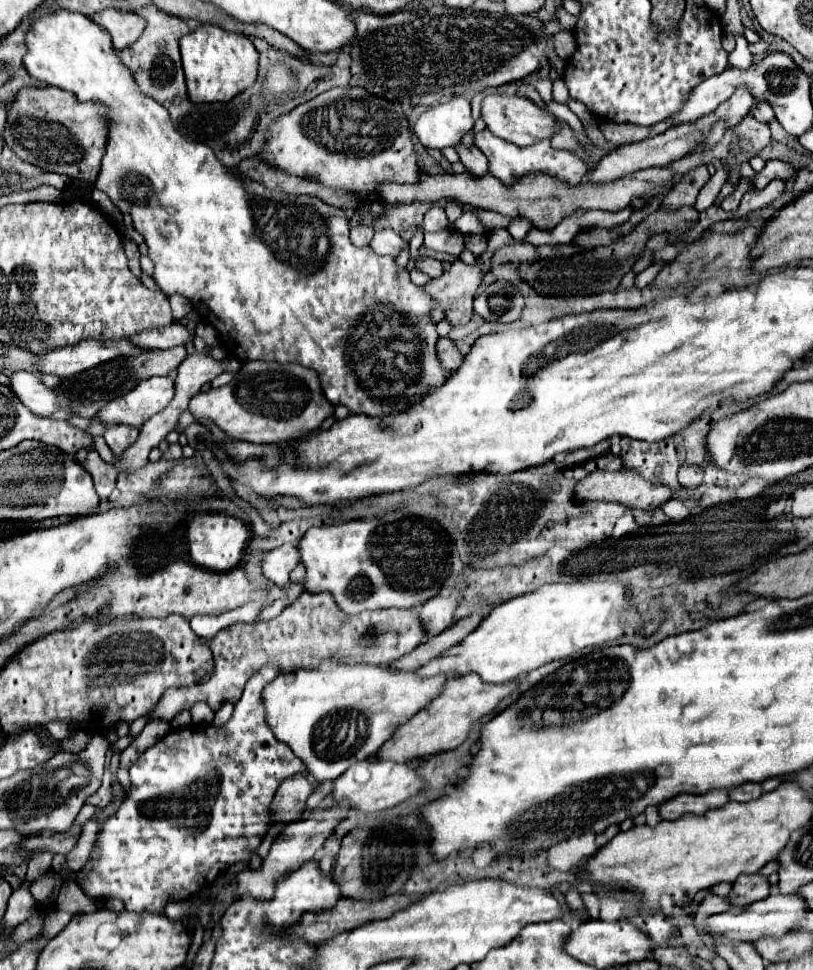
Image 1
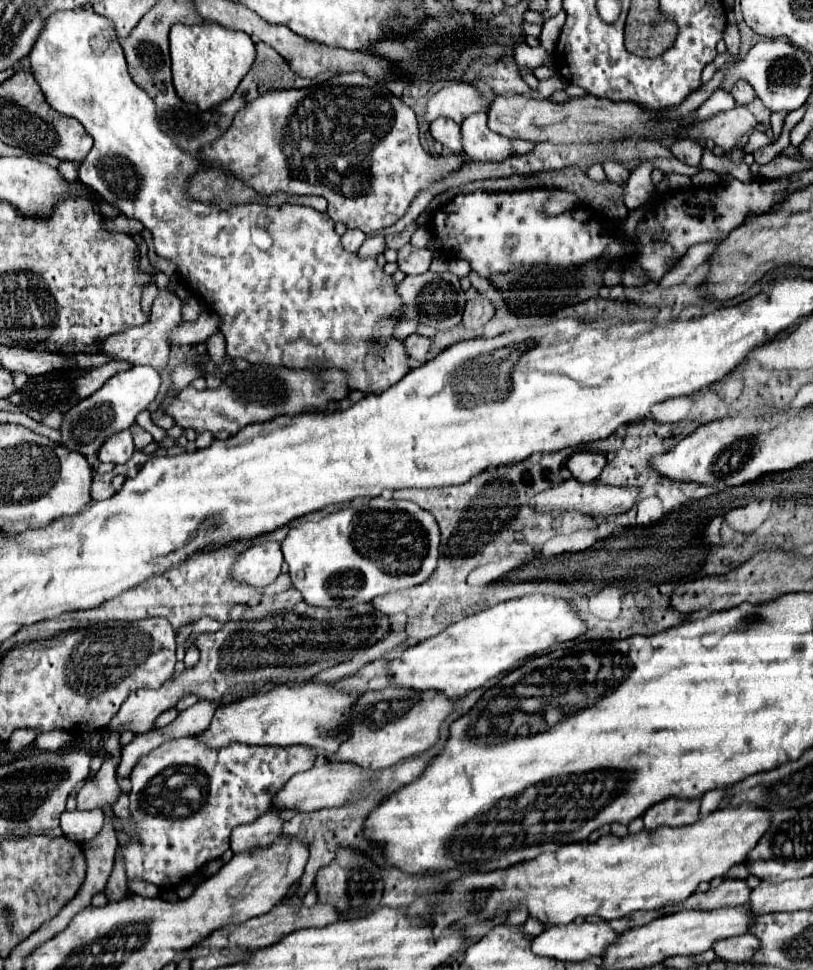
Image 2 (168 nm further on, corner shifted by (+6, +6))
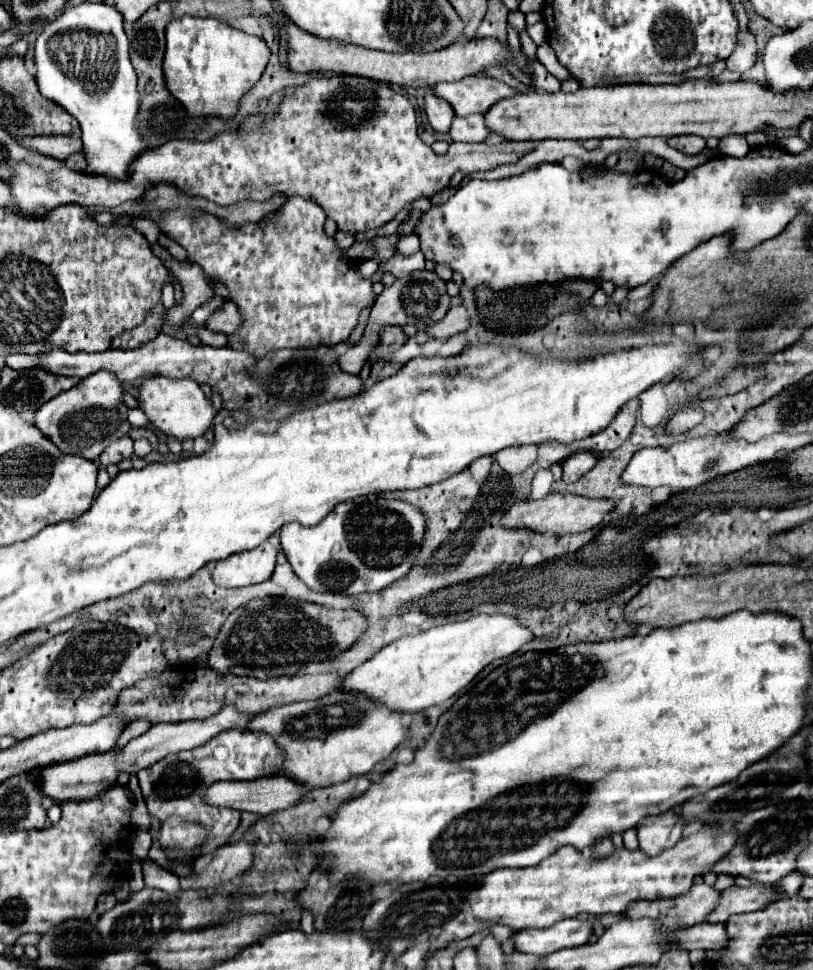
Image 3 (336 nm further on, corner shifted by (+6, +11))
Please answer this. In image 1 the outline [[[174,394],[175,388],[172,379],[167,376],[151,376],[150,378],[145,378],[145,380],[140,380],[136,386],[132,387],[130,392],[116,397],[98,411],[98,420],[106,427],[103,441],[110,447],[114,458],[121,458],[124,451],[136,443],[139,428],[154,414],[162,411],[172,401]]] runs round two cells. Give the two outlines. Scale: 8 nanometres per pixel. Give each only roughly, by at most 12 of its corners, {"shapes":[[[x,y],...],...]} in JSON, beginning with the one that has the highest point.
{"shapes":[[[151,376],[105,404],[105,427],[139,429],[167,406],[174,381]],[[126,425],[106,427],[103,441],[114,458],[136,443],[139,429]]]}

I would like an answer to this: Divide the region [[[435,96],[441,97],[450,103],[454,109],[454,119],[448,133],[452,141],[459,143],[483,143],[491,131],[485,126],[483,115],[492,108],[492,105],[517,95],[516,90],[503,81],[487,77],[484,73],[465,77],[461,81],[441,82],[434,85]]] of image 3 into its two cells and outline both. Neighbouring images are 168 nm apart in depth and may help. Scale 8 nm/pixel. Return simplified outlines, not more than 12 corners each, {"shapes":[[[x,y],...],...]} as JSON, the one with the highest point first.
{"shapes":[[[484,73],[437,83],[457,117],[483,116],[513,87]],[[482,114],[454,116],[454,142],[483,143],[491,131]]]}

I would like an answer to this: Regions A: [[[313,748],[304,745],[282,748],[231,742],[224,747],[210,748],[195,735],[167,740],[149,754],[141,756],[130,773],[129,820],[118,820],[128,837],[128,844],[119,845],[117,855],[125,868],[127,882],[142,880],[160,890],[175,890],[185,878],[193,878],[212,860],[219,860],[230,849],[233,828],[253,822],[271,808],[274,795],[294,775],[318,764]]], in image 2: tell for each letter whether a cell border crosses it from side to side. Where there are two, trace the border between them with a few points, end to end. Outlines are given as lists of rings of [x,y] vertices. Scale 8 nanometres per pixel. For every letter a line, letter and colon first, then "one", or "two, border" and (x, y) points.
A: one

